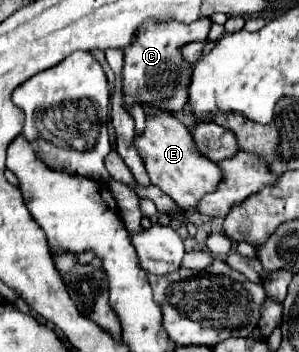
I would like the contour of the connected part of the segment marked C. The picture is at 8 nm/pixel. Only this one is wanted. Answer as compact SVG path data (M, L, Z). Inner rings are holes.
M200 18L192 24L180 22L150 22L140 26L140 34L128 50L124 50L124 70L122 82L124 92L138 100L140 104L150 104L156 110L170 110L178 112L188 100L188 86L190 86L190 64L182 60L178 48L188 42L204 42L210 32L210 18Z

